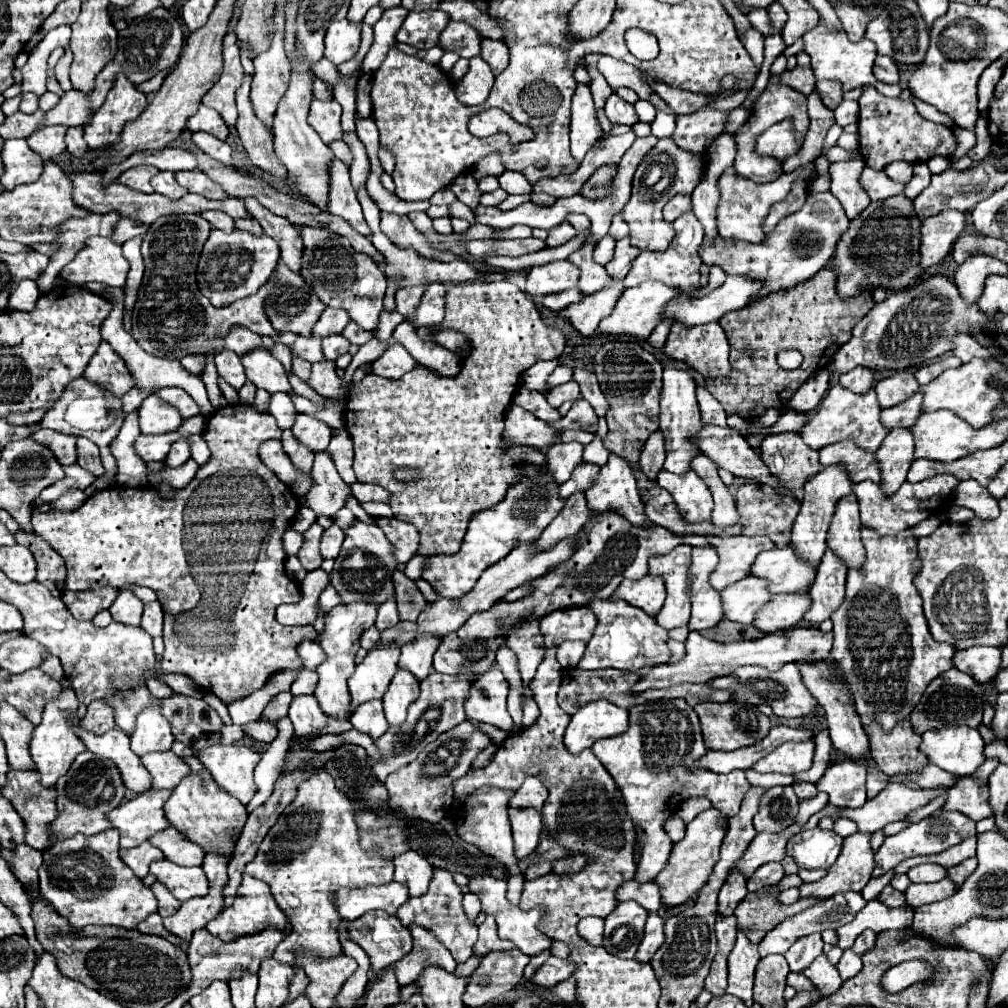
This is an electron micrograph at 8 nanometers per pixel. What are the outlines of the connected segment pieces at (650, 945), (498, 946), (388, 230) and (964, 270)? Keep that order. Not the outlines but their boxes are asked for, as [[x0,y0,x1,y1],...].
[[635,915,665,963],[473,917,515,955],[381,211,459,261],[955,255,1007,303]]

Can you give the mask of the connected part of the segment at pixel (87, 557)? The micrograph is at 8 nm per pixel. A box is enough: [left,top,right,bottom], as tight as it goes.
[31,405,317,705]

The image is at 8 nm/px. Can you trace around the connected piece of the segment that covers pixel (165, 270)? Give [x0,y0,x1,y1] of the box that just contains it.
[131,215,279,359]

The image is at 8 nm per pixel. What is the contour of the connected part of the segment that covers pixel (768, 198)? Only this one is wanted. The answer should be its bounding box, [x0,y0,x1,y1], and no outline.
[717,165,817,243]

